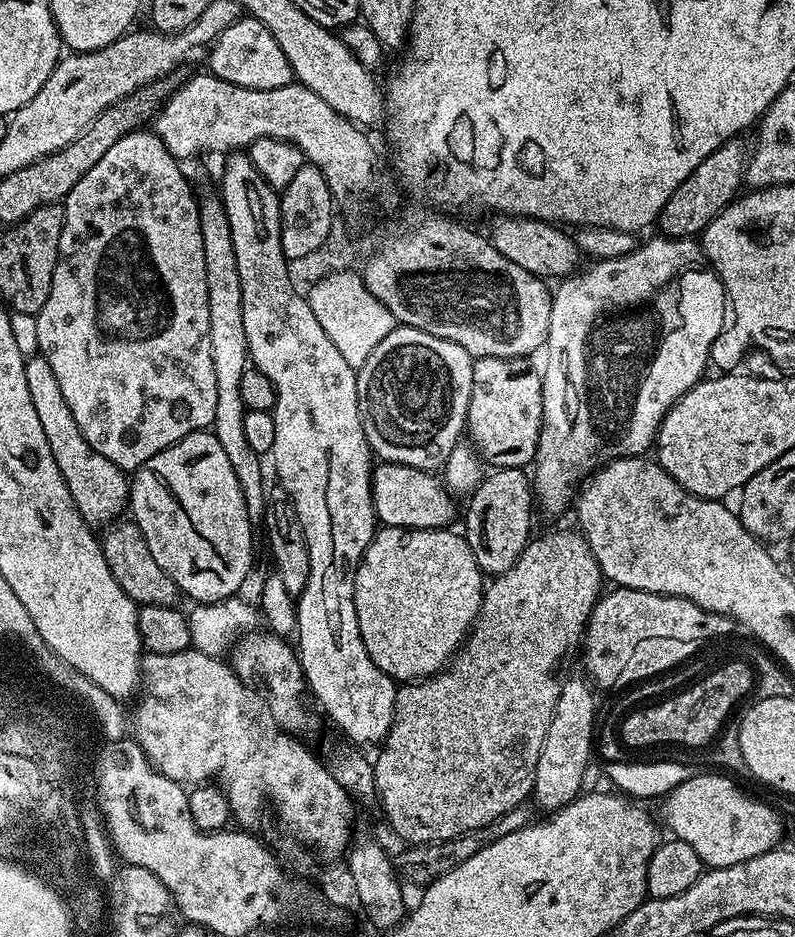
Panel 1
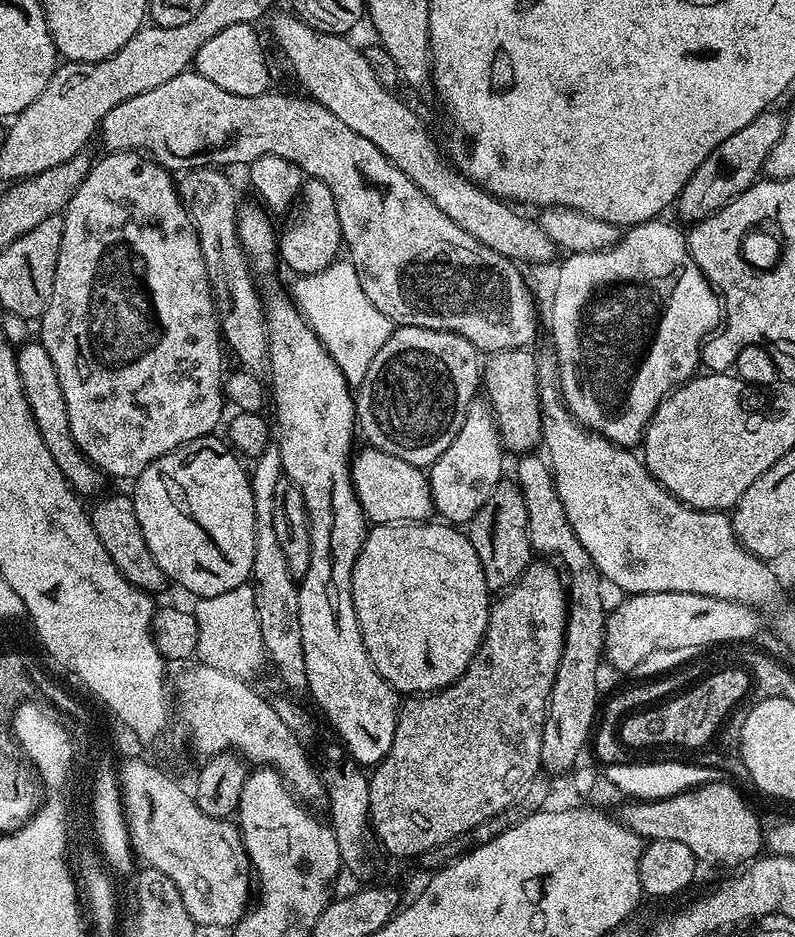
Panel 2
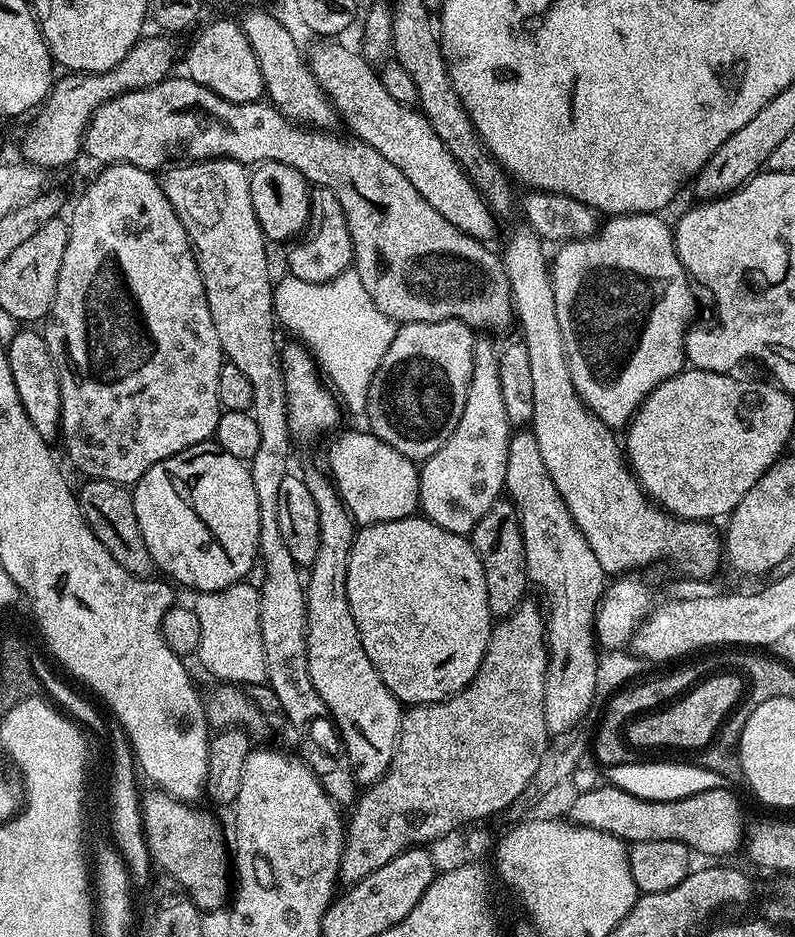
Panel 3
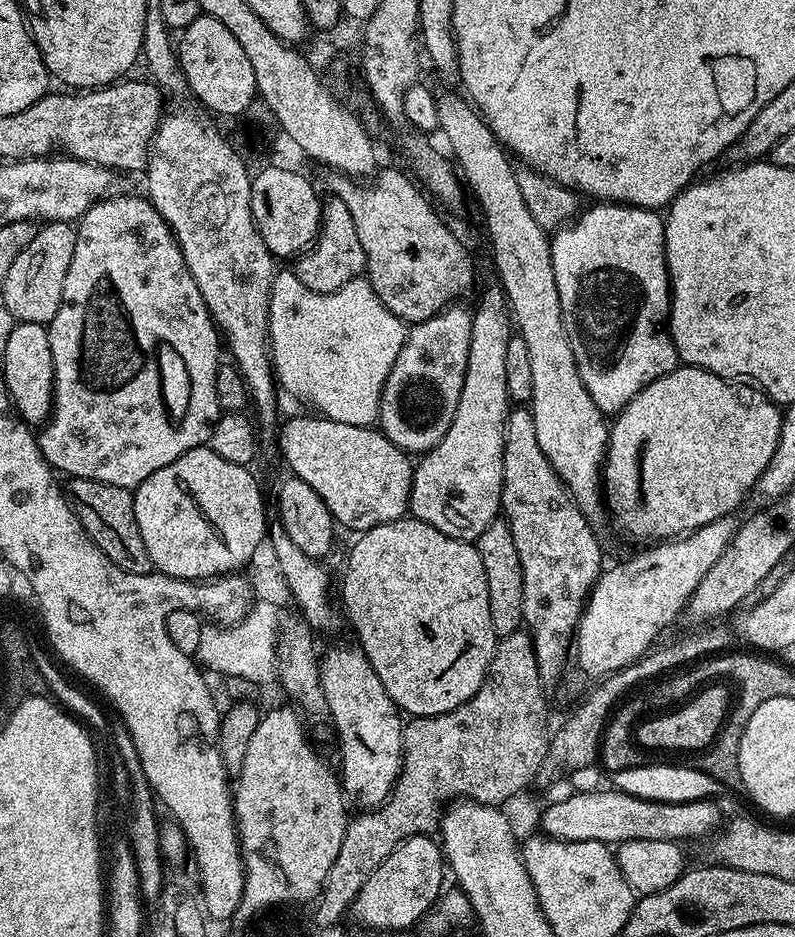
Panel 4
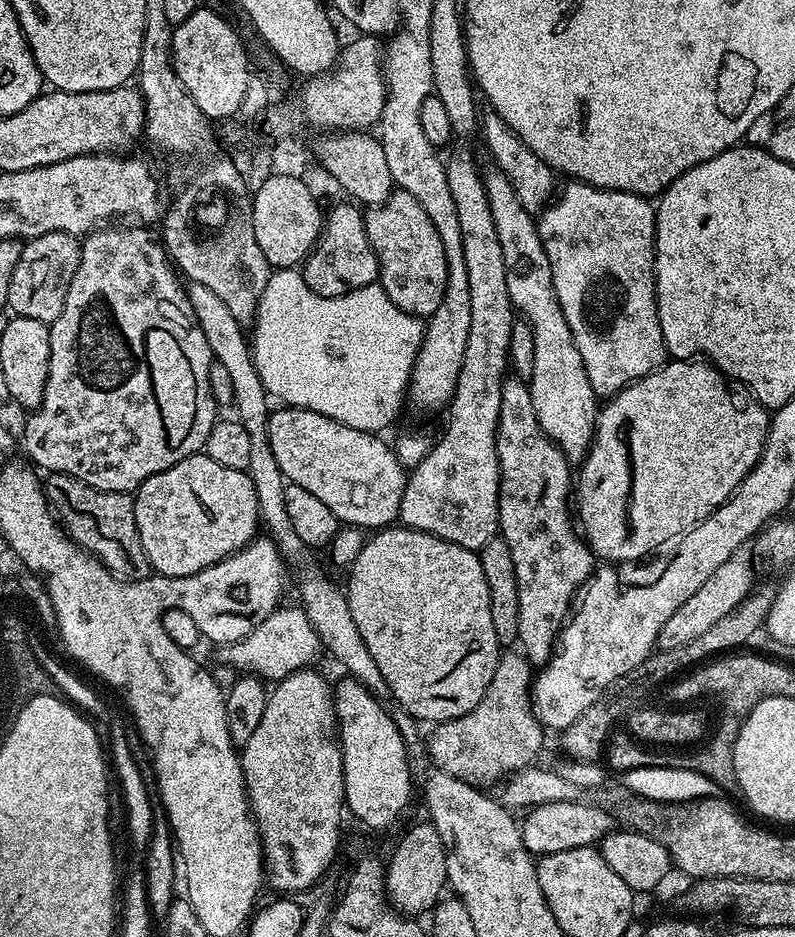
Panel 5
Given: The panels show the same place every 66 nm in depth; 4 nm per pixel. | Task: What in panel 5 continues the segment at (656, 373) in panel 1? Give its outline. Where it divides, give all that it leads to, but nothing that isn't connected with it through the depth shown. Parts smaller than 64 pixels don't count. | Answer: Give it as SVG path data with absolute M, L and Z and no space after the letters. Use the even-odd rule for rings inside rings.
M568 182L564 189L559 189L558 195L548 204L547 208L538 216L538 227L540 229L540 237L542 238L542 246L546 250L546 258L550 258L550 270L554 274L554 290L558 294L558 302L562 306L562 314L566 314L566 322L570 326L570 334L574 334L574 346L578 346L578 354L582 354L582 366L586 366L586 374L590 378L590 386L594 386L597 397L611 398L616 393L621 392L623 388L633 384L636 380L640 380L643 376L649 376L656 371L666 360L666 349L664 347L664 339L662 338L662 326L658 322L658 310L656 309L656 210L651 199L639 196L633 192L619 192L618 190L610 190L609 188L595 188L592 184L582 184L579 182Z

